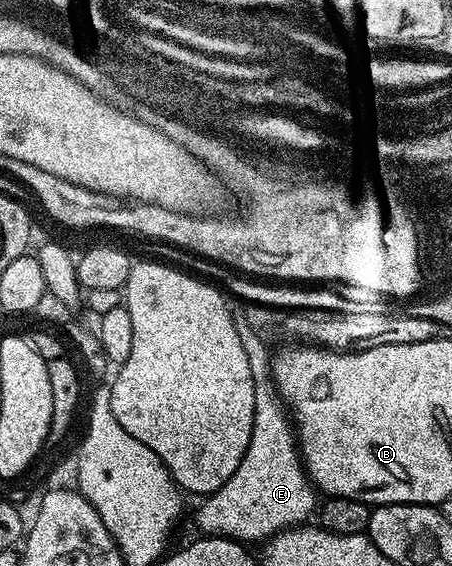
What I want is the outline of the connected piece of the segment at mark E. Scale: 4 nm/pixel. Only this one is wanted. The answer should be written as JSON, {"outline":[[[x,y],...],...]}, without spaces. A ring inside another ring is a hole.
{"outline":[[[251,434],[251,442],[247,442],[247,454],[243,454],[243,462],[239,462],[235,474],[231,474],[231,478],[227,478],[219,490],[198,503],[201,504],[197,508],[197,528],[201,531],[198,533],[205,536],[227,536],[231,540],[242,542],[264,542],[278,536],[286,528],[304,525],[308,521],[305,519],[312,512],[314,515],[318,511],[319,493],[313,487],[313,481],[309,479],[301,458],[295,458],[295,449],[298,447],[298,442],[291,442],[291,458],[285,460],[285,454],[265,454],[265,440],[255,440],[255,434]]]}

